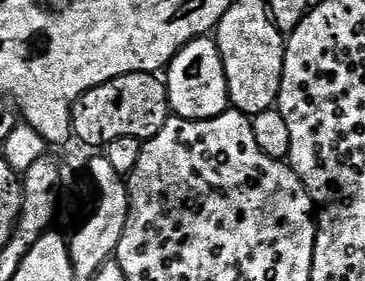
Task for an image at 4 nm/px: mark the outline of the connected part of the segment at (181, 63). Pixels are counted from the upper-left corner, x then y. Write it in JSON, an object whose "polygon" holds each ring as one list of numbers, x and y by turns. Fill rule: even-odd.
{"polygon":[[198,37,169,62,167,68,169,109,179,119,214,119,230,110,227,73,223,73,223,57,216,38]]}

